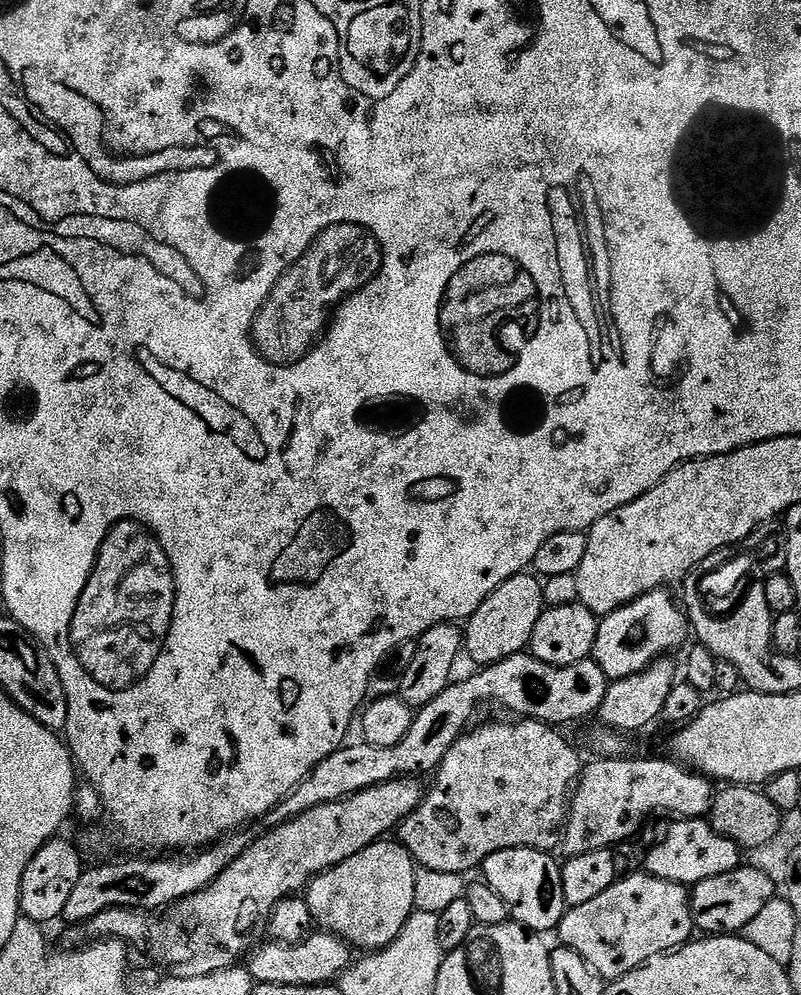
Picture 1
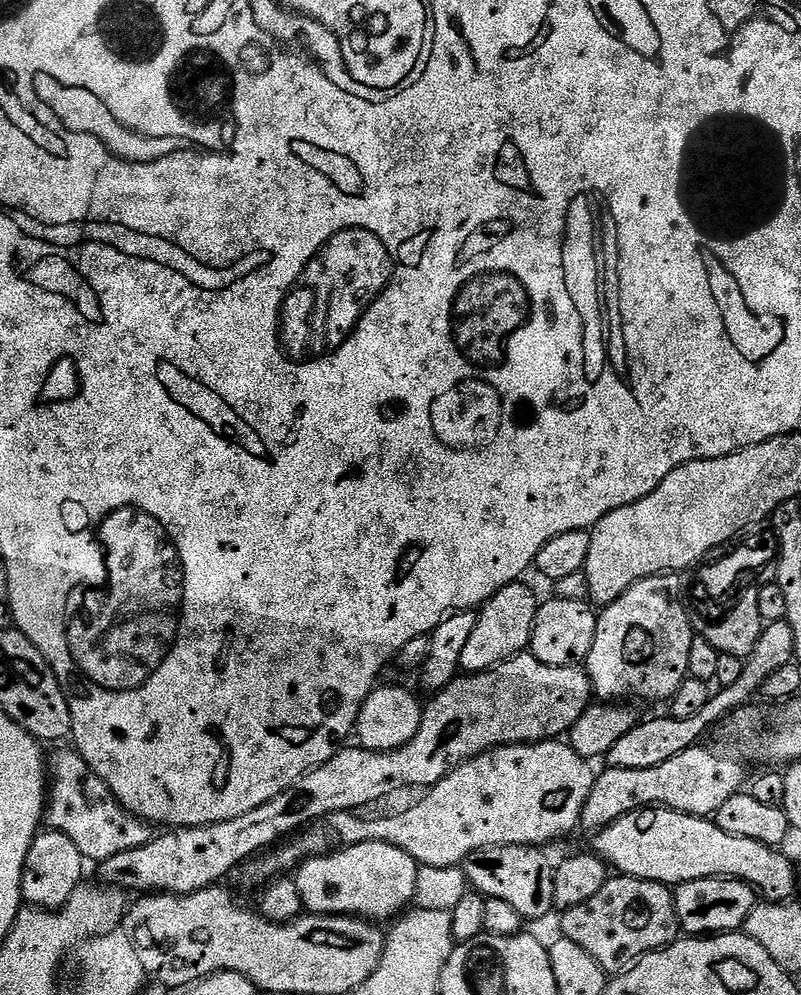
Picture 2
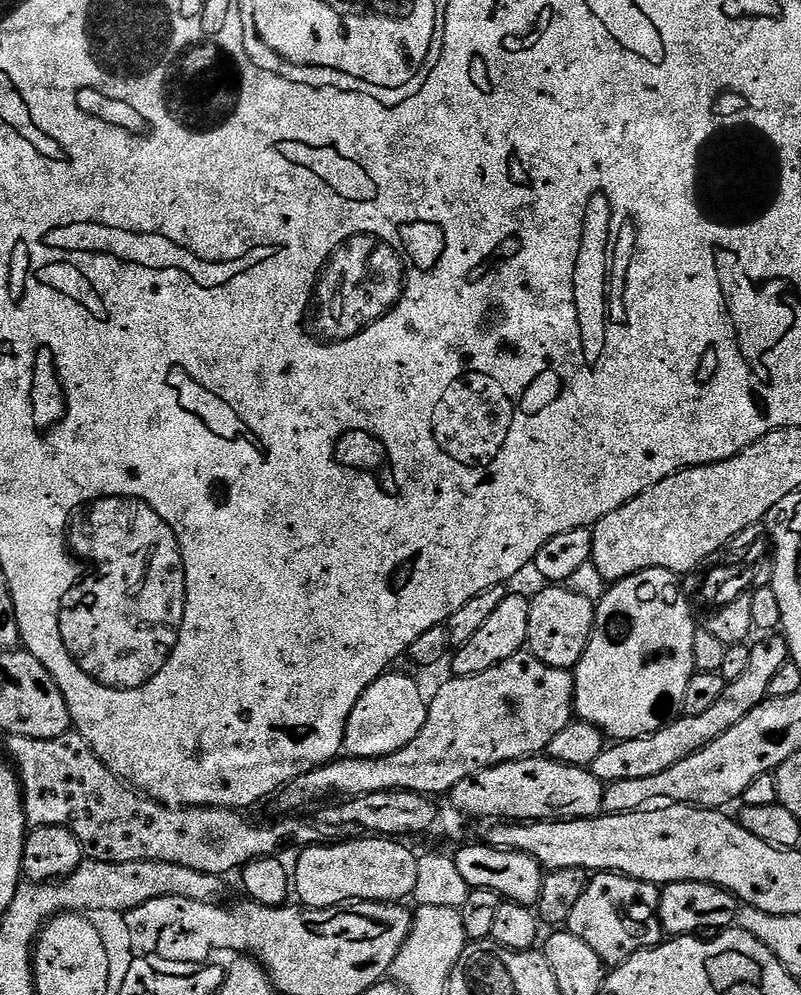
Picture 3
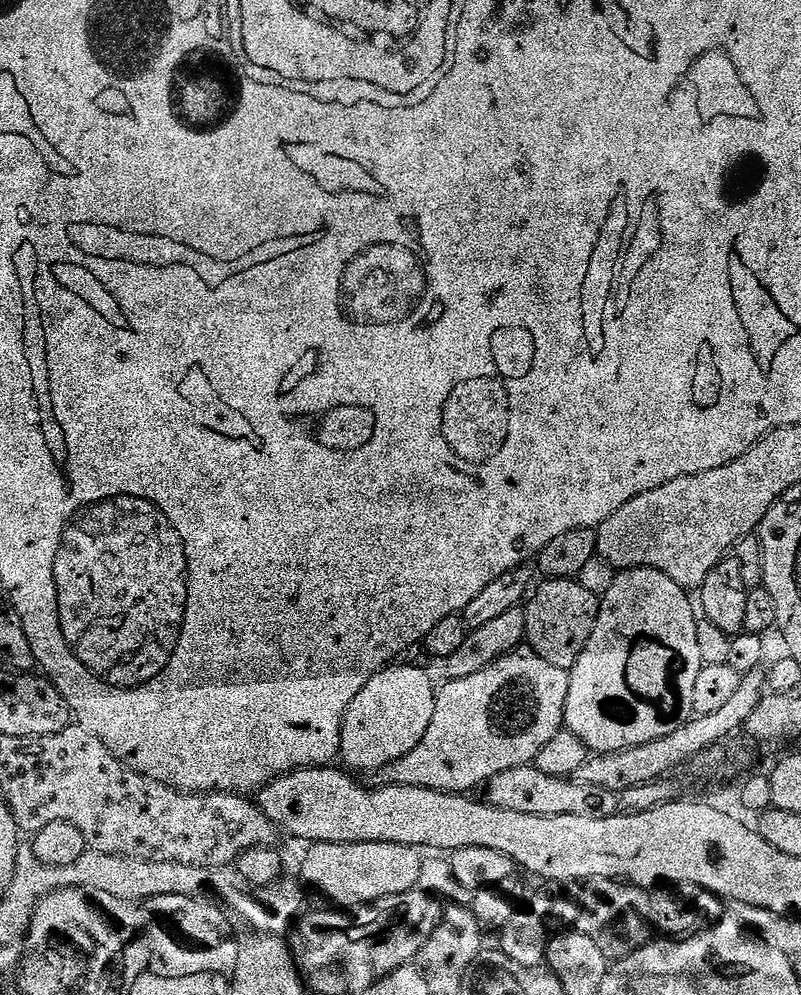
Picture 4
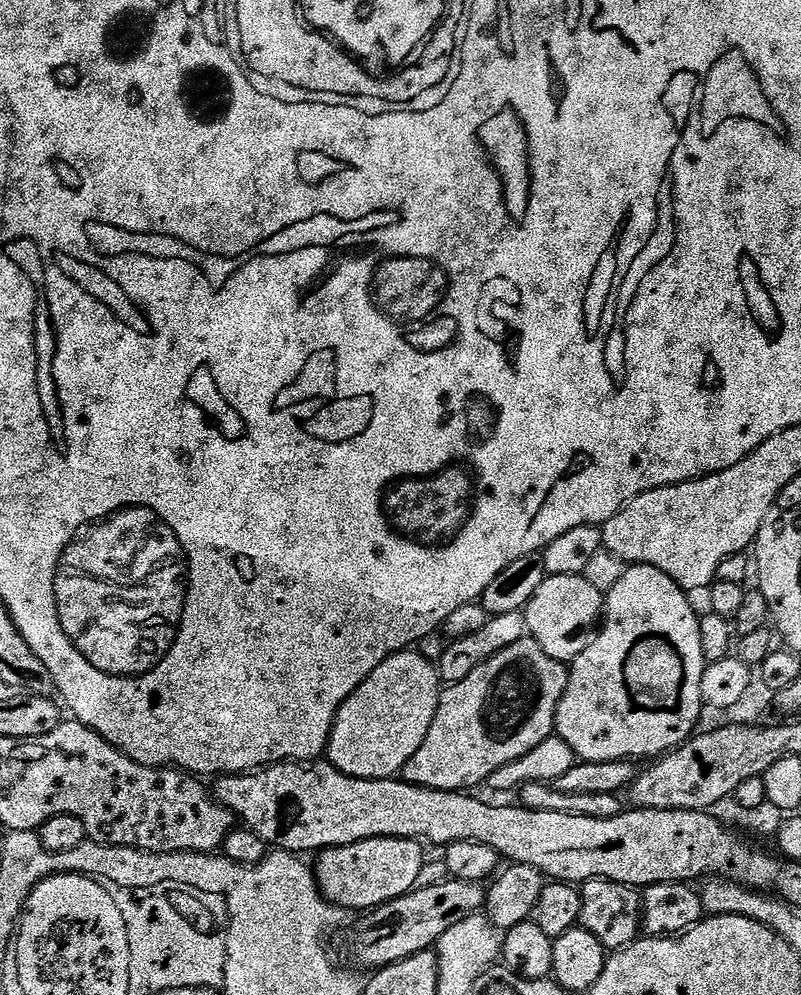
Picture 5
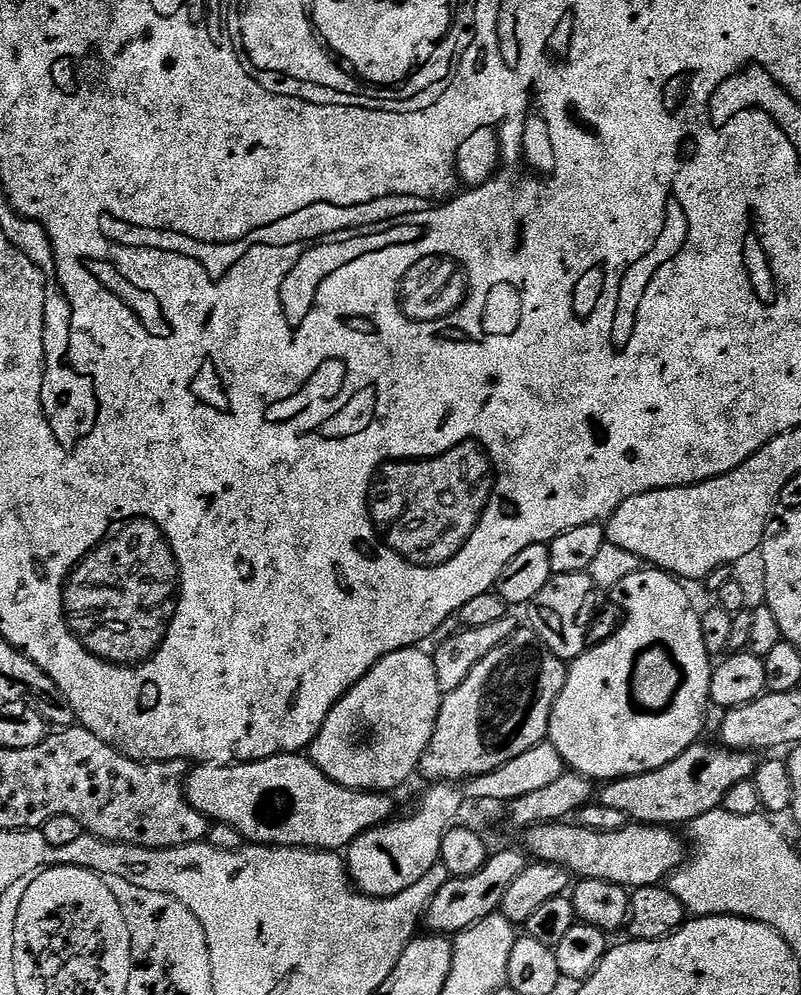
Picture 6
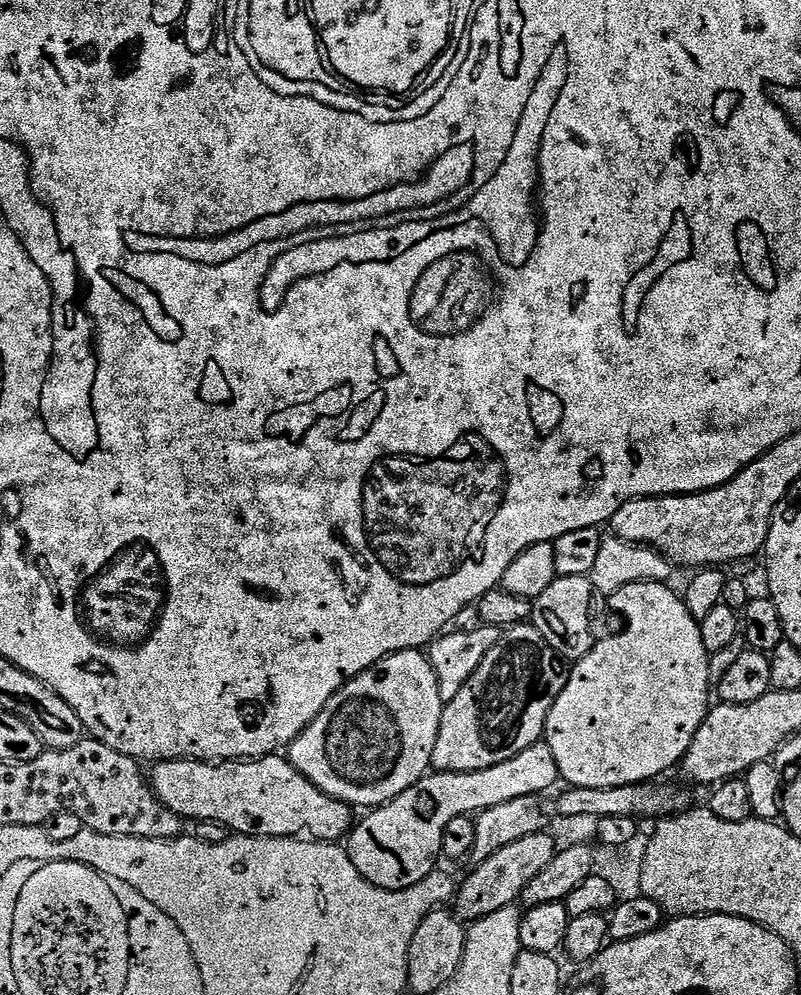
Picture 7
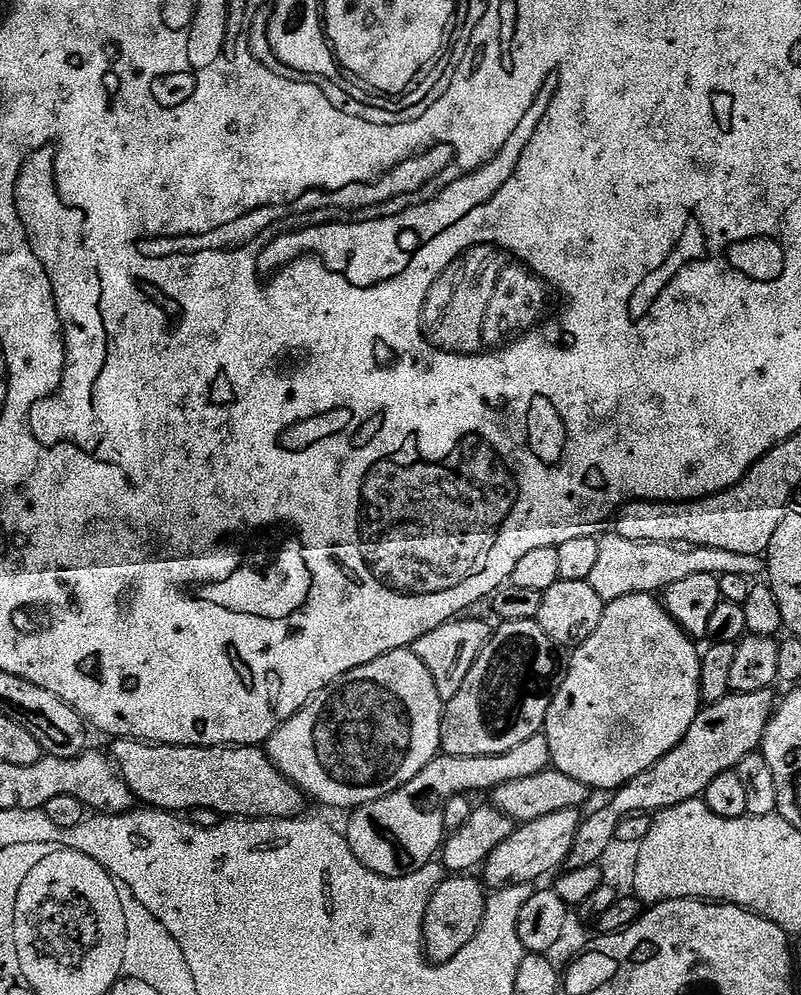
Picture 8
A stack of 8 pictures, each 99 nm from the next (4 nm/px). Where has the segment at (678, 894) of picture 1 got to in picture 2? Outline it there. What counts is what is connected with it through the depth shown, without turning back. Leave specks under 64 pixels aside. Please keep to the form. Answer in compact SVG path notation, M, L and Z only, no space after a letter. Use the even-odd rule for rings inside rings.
M623 874L613 875L587 902L578 902L578 906L563 909L560 920L559 935L563 939L582 946L598 966L602 966L609 974L628 971L636 961L648 952L656 952L659 948L667 948L681 935L680 919L676 913L676 898L673 889L667 884L659 884L653 880L639 880Z

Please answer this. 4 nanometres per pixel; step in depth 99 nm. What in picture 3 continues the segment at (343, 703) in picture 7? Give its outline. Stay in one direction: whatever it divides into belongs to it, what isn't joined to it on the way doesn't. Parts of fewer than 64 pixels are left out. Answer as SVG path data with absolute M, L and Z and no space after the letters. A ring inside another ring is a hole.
M396 671L378 677L366 694L358 698L358 706L350 710L344 731L343 751L347 755L358 758L389 756L418 738L418 730L422 730L428 713L426 692L424 696L423 690L410 677Z

